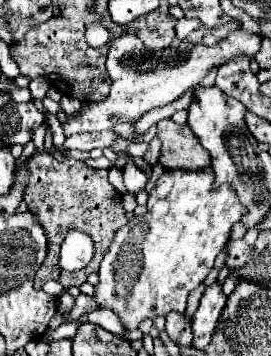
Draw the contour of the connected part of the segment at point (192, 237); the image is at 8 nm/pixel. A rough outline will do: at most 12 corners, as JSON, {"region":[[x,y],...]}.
{"region":[[165,171],[93,299],[127,331],[183,313],[247,213],[213,171]]}

